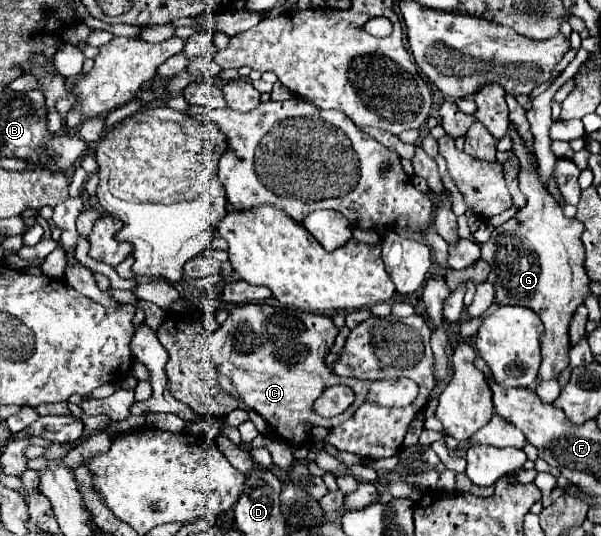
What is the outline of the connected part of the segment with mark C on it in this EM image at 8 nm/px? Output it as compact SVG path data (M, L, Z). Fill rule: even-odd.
M246 303L228 309L228 319L214 333L206 331L200 323L190 323L186 313L172 313L168 317L180 317L180 367L176 367L176 371L184 371L184 395L176 395L176 391L172 391L172 395L201 416L226 417L238 407L238 401L225 390L224 384L234 385L244 405L260 413L268 421L270 431L282 441L288 441L290 447L298 447L308 439L304 423L332 429L350 419L360 403L370 401L376 405L404 407L418 395L418 389L410 379L356 381L332 375L324 357L328 355L338 329L332 325L330 317L324 315L304 315L302 311L276 305ZM338 383L354 389L354 405L332 419L316 415L312 405L318 395L312 393L312 385L330 387Z

